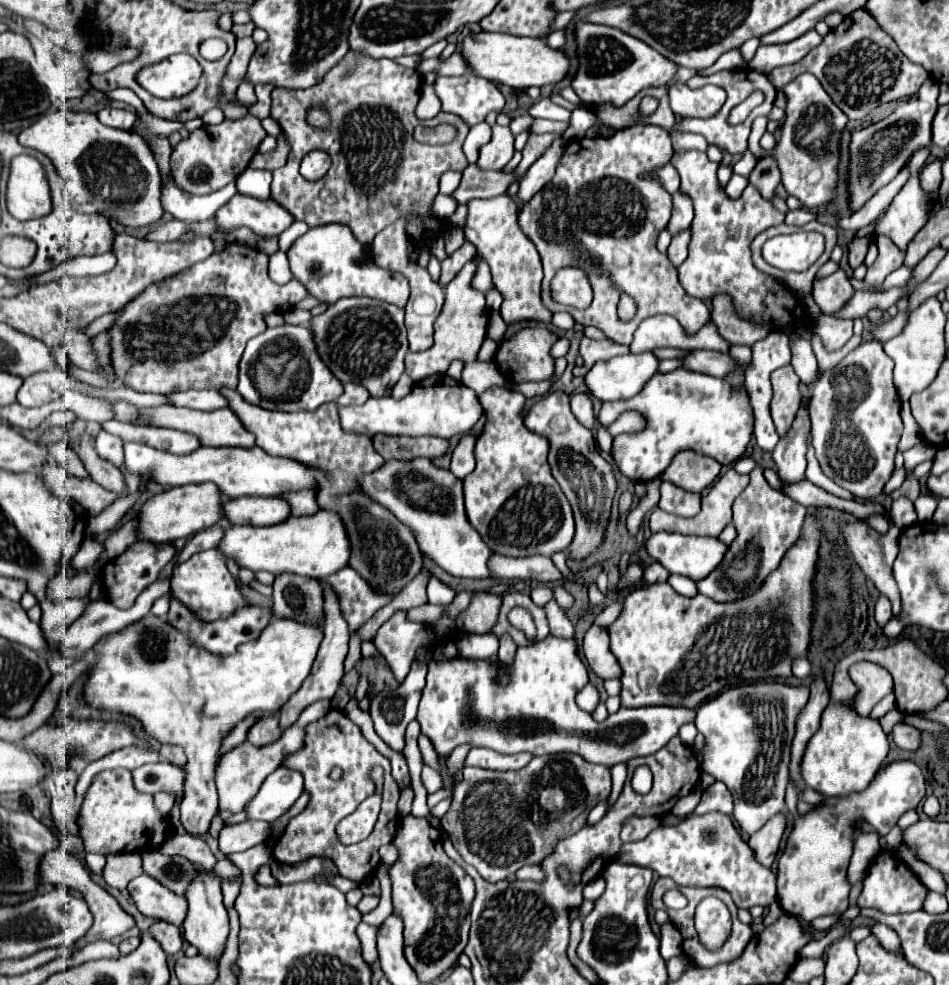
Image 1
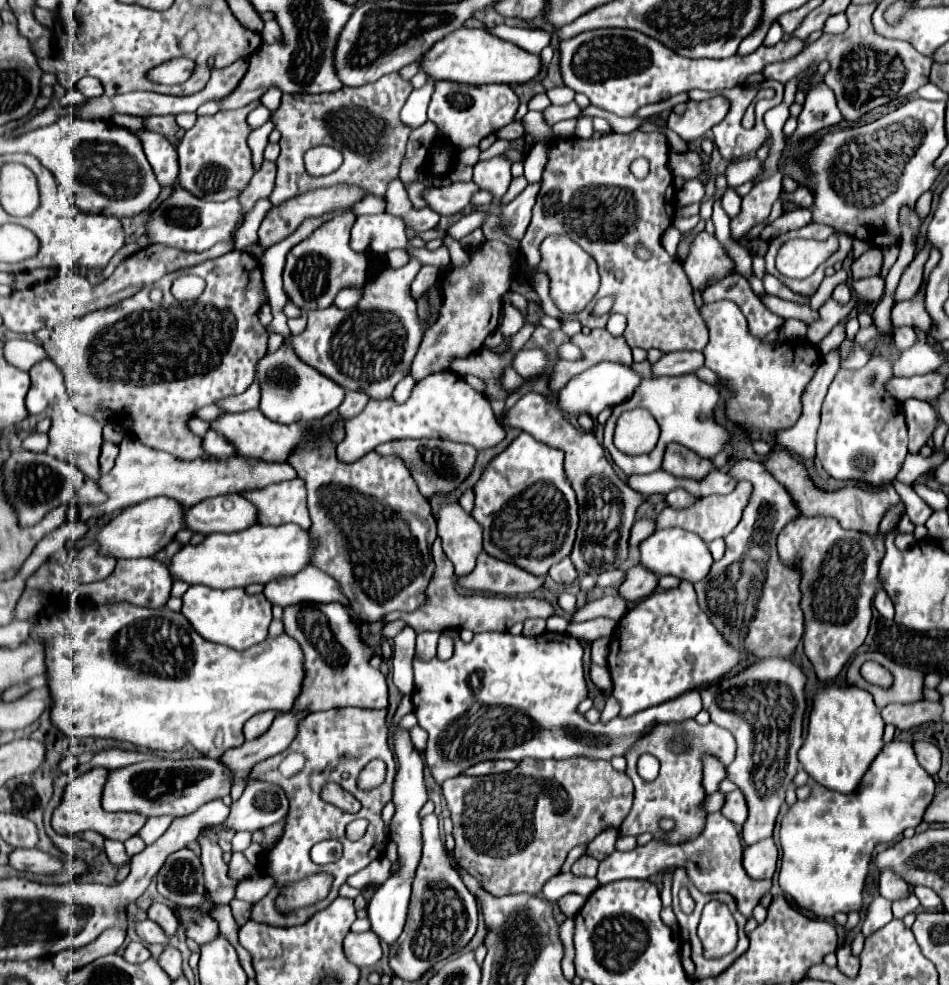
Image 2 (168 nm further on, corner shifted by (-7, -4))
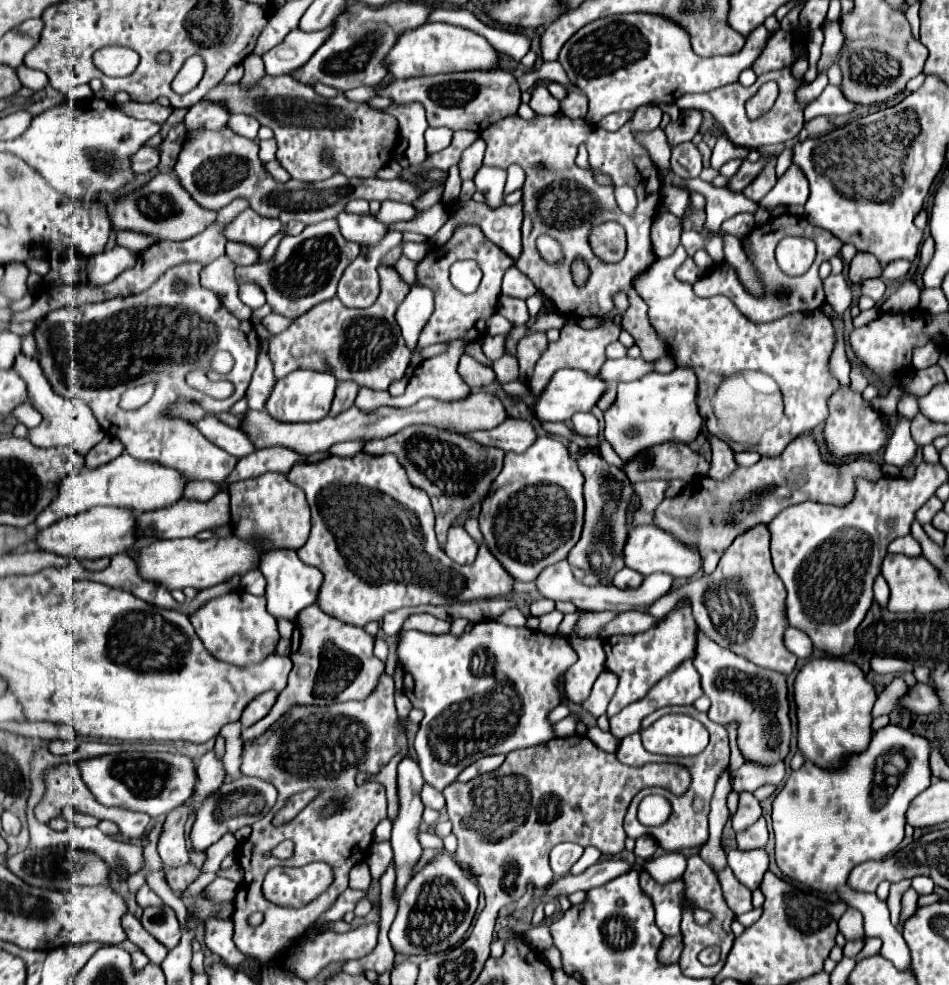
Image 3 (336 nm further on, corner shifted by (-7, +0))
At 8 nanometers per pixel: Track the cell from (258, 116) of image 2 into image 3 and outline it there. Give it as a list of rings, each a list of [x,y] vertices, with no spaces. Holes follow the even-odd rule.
[[[236,114],[236,116],[230,116],[230,120],[228,120],[228,128],[230,128],[234,134],[238,134],[238,136],[244,136],[244,138],[254,140],[256,134],[258,134],[260,124],[258,124],[256,118],[252,118],[252,116]]]

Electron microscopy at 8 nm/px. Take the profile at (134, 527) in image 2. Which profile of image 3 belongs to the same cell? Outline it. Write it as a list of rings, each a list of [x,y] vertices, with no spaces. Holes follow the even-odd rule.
[[[92,508],[88,512],[80,512],[76,516],[64,518],[60,522],[54,522],[52,526],[38,530],[36,544],[44,552],[52,552],[58,556],[70,556],[76,560],[86,558],[102,558],[102,556],[114,556],[134,542],[132,534],[132,516],[136,518],[138,512],[132,510],[114,510],[114,508]]]

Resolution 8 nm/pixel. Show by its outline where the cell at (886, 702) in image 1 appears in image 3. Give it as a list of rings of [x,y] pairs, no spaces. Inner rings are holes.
[[[896,676],[896,678],[878,694],[878,700],[876,700],[874,708],[872,708],[872,716],[876,718],[876,716],[882,716],[882,714],[890,714],[896,706],[900,706],[900,704],[898,704],[898,698],[900,698],[906,690],[908,690],[906,682],[904,682],[900,676]]]

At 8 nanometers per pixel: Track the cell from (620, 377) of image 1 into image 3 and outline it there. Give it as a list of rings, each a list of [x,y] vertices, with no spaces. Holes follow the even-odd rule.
[[[558,370],[542,394],[536,398],[536,404],[530,408],[530,414],[540,422],[568,422],[576,412],[590,412],[598,398],[604,394],[606,382],[598,376],[584,374],[582,370]]]

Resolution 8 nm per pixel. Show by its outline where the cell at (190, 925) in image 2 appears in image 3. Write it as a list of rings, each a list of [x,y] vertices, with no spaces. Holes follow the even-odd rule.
[[[210,918],[206,922],[206,946],[218,954],[228,966],[232,968],[244,968],[246,964],[246,958],[238,948],[236,944],[232,942],[232,922],[230,920],[214,920]]]

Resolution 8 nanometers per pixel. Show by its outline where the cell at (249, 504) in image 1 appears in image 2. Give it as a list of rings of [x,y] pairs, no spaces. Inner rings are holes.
[[[240,494],[216,496],[188,508],[184,522],[202,534],[236,532],[258,524],[258,508]]]

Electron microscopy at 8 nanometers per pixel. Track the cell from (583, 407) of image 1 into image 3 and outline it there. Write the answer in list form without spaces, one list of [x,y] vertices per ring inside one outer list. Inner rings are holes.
[[[586,412],[586,414],[574,414],[572,416],[572,424],[574,424],[574,430],[580,434],[580,436],[588,436],[588,438],[594,438],[594,436],[598,436],[598,432],[600,432],[600,428],[598,428],[598,420],[590,414],[590,412]]]

